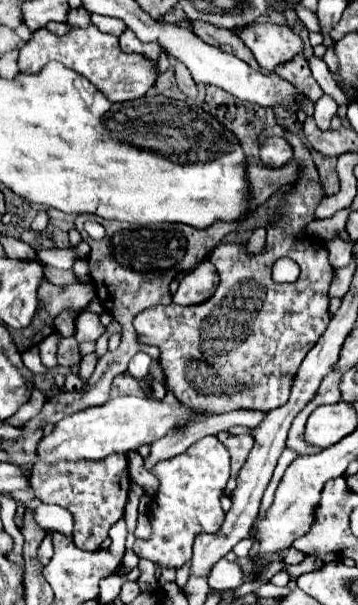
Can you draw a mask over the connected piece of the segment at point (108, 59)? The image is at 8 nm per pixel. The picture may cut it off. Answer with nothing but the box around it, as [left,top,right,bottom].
[18,24,158,102]

